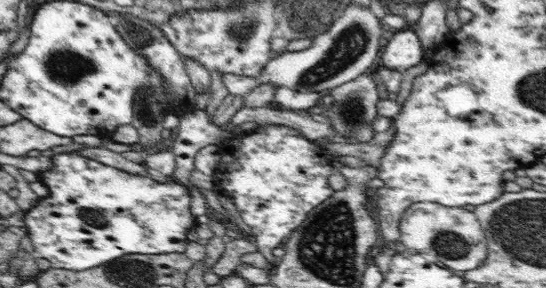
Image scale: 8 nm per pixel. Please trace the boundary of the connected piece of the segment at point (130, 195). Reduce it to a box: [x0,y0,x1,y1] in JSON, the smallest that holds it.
[24,110,233,272]

